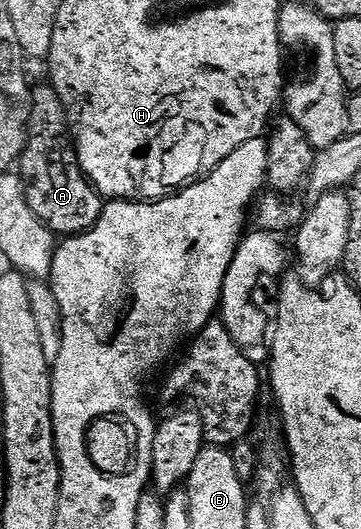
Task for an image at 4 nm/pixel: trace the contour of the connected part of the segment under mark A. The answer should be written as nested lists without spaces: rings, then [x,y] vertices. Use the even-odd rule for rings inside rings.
[[[35,84],[30,91],[30,123],[26,148],[20,158],[20,176],[26,188],[28,207],[32,207],[36,219],[47,225],[51,233],[63,238],[89,233],[104,208],[102,194],[91,185],[80,167],[70,132],[66,109],[53,85]]]

